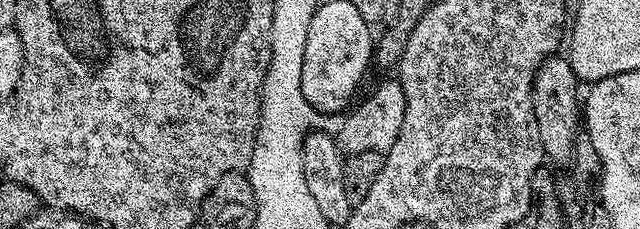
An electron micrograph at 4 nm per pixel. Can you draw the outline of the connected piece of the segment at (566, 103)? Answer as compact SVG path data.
M552 55L539 66L535 73L535 82L531 88L533 99L533 115L537 119L537 131L541 131L543 152L548 162L556 161L557 164L566 166L575 152L575 140L581 136L581 82L576 77L570 60L563 55Z

